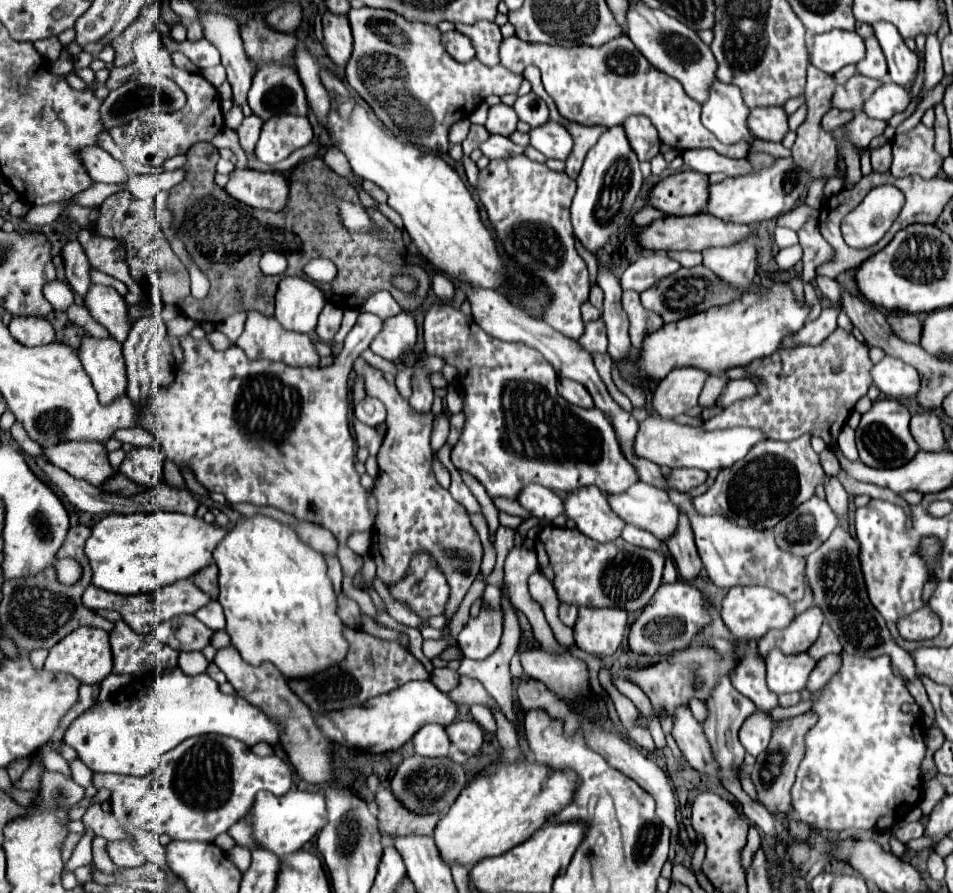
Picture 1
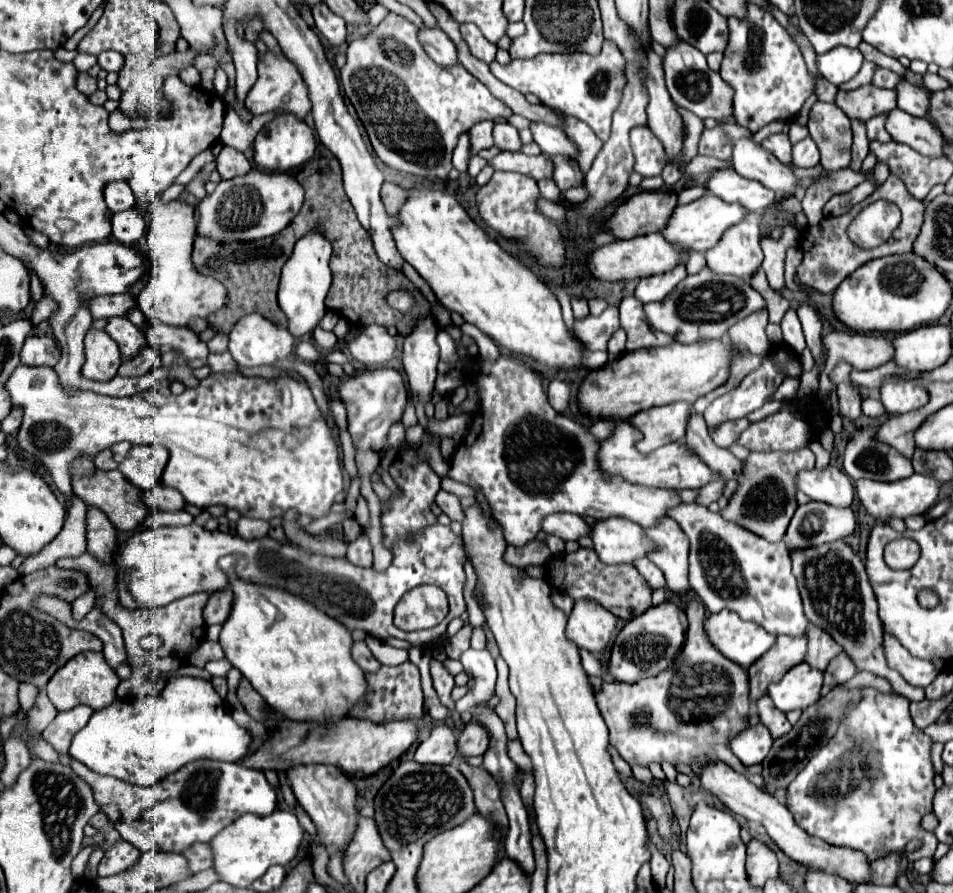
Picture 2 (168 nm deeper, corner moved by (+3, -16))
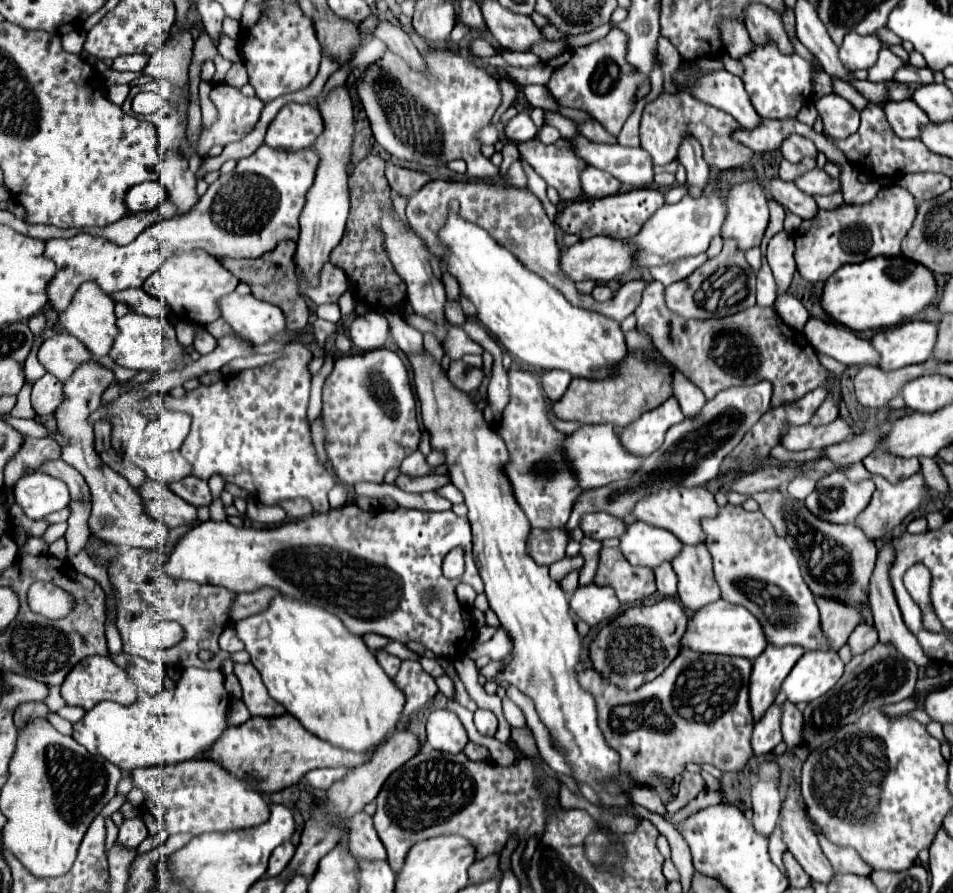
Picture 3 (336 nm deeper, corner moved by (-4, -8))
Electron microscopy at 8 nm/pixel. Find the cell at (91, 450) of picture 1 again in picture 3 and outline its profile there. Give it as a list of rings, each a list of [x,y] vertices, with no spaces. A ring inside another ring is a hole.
[[[144,480],[144,484],[138,488],[138,494],[142,496],[146,514],[150,514],[152,520],[166,524],[168,528],[196,522],[196,508],[174,496],[174,492],[164,484]]]

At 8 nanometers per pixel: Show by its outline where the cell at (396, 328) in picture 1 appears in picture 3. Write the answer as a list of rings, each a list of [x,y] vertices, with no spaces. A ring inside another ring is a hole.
[[[382,314],[356,316],[350,326],[350,340],[362,352],[382,348],[388,340],[388,334],[390,334],[390,326],[386,316]]]

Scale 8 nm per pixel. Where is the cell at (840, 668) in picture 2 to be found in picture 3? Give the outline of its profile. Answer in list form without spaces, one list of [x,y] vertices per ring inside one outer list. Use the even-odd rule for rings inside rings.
[[[858,624],[856,630],[850,634],[848,638],[848,646],[850,646],[850,652],[852,656],[858,656],[866,650],[870,650],[874,644],[878,642],[878,634],[876,634],[876,628],[868,626],[868,624]]]

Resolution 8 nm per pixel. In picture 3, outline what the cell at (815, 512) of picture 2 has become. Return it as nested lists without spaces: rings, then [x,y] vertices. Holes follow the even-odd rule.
[[[832,474],[816,484],[804,504],[820,520],[830,524],[854,524],[858,514],[870,504],[872,492],[872,480],[852,484],[842,474]]]

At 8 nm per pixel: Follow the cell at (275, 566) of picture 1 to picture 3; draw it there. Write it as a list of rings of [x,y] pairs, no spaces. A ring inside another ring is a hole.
[[[278,594],[266,610],[242,618],[234,628],[270,696],[318,738],[344,750],[364,752],[396,728],[404,694],[378,666],[364,640],[352,636],[338,616]]]

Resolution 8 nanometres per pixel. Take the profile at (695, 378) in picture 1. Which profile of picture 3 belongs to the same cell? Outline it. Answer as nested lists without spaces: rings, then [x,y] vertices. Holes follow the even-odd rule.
[[[672,396],[658,408],[642,414],[636,422],[622,428],[620,440],[628,452],[638,456],[648,456],[660,448],[660,444],[664,442],[666,430],[682,420],[684,420],[684,414],[680,410],[680,404]]]

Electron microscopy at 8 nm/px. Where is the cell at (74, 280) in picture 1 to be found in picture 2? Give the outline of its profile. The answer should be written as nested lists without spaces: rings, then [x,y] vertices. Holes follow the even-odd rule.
[[[117,294],[117,296],[103,296],[91,300],[91,314],[93,318],[113,318],[113,316],[127,316],[129,310],[135,308],[135,298],[131,294]]]

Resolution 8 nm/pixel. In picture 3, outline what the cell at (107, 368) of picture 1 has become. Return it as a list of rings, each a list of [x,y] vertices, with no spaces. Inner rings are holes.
[[[82,284],[72,300],[72,304],[66,308],[66,312],[60,318],[60,324],[72,334],[76,336],[90,352],[94,358],[102,358],[108,356],[110,352],[110,344],[114,342],[114,336],[118,334],[118,326],[116,326],[116,314],[114,314],[114,302],[108,294],[100,292],[100,288],[96,284]]]

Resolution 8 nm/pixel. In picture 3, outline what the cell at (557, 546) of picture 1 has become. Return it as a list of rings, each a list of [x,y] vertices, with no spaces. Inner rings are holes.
[[[602,548],[594,584],[610,586],[616,598],[626,604],[642,604],[656,592],[654,574],[646,566],[632,566],[618,548]]]

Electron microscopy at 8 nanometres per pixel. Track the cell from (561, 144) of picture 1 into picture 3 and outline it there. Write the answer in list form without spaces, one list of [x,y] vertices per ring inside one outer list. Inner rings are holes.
[[[586,166],[580,172],[580,184],[582,184],[582,192],[588,198],[604,198],[608,194],[616,194],[620,190],[620,182],[610,176],[608,172],[602,172],[594,166]]]

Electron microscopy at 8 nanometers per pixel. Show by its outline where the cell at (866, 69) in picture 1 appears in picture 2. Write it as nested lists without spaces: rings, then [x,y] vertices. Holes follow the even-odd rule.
[[[877,68],[875,76],[873,76],[873,84],[879,88],[895,88],[903,78],[897,72],[885,70],[885,68]]]

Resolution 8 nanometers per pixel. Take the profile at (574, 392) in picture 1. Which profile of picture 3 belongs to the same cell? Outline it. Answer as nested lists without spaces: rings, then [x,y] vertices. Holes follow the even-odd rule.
[[[550,370],[550,372],[546,372],[546,374],[542,376],[542,388],[544,388],[546,396],[548,396],[552,402],[556,402],[556,400],[560,400],[560,398],[564,396],[564,392],[568,390],[570,380],[572,380],[570,372]]]

